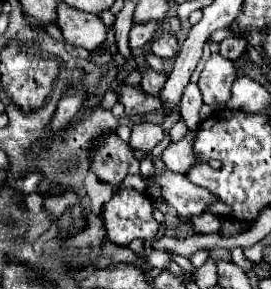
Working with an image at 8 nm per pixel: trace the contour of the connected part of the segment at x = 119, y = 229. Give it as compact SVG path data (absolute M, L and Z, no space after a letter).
M117 189L113 199L105 203L103 207L103 219L107 229L107 239L113 241L113 245L127 247L133 239L153 239L159 231L159 223L151 217L153 201L133 189Z

